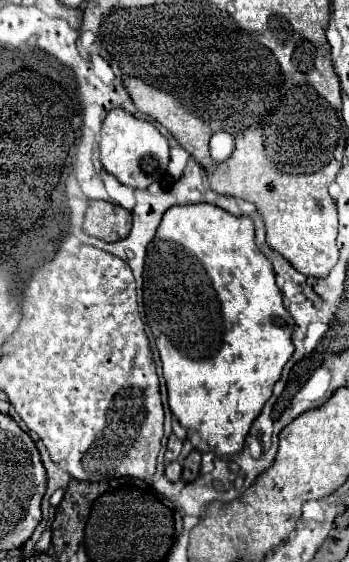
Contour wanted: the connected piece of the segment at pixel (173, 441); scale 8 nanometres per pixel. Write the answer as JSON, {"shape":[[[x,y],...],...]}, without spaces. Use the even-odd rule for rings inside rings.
{"shape":[[[172,433],[168,437],[168,445],[166,445],[166,461],[176,461],[182,453],[182,441]]]}

